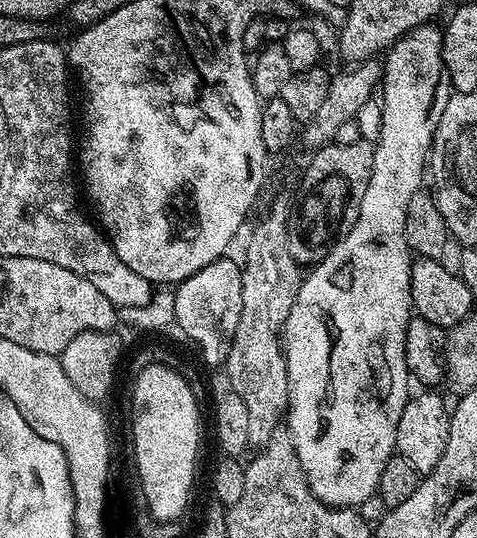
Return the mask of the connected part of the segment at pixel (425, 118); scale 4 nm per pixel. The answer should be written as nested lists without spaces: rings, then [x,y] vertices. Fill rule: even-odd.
[[[426,23],[418,26],[417,29],[411,30],[409,33],[402,35],[394,45],[389,46],[387,52],[383,57],[383,72],[381,75],[381,84],[379,86],[379,100],[381,103],[381,110],[383,111],[383,127],[379,131],[379,139],[373,146],[373,170],[371,171],[371,179],[367,183],[367,192],[363,194],[363,203],[359,203],[359,215],[355,219],[355,223],[351,227],[351,231],[347,231],[347,235],[343,235],[339,238],[335,244],[333,244],[333,250],[325,256],[322,261],[317,262],[304,274],[301,286],[299,287],[299,295],[295,299],[295,303],[291,307],[291,315],[285,321],[285,328],[283,330],[283,348],[285,350],[285,366],[287,367],[287,383],[289,384],[289,407],[287,410],[287,432],[289,437],[293,441],[295,447],[295,455],[299,455],[299,463],[303,467],[303,475],[307,479],[307,483],[311,487],[311,491],[317,498],[325,505],[332,505],[334,507],[359,507],[368,497],[374,496],[380,490],[381,476],[383,475],[383,467],[387,467],[389,460],[395,456],[395,450],[397,448],[397,428],[399,427],[399,415],[403,415],[403,407],[408,403],[411,396],[411,378],[409,376],[409,368],[405,362],[405,336],[407,335],[407,323],[413,313],[413,300],[409,294],[409,288],[411,287],[411,275],[409,274],[409,267],[411,264],[411,250],[407,239],[405,238],[405,224],[407,223],[407,203],[411,203],[411,195],[415,195],[417,189],[422,188],[423,182],[427,177],[427,162],[429,160],[429,150],[433,148],[433,136],[435,135],[435,127],[438,123],[437,114],[443,111],[445,106],[445,98],[447,96],[447,88],[449,85],[449,77],[445,71],[445,64],[443,63],[443,43],[441,42],[442,30],[436,29],[436,24]]]

